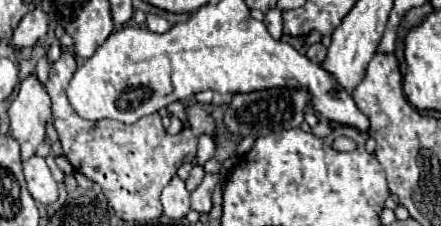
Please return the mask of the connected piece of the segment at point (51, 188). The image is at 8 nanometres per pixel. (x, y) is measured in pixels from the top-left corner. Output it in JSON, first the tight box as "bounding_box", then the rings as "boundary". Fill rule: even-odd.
{"bounding_box":[23,156,57,206],"boundary":[[[33,156],[27,162],[23,162],[23,174],[29,186],[29,194],[33,196],[33,200],[37,204],[45,204],[51,206],[57,202],[57,182],[53,180],[45,158]]]}

